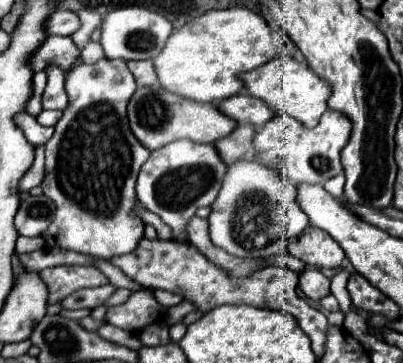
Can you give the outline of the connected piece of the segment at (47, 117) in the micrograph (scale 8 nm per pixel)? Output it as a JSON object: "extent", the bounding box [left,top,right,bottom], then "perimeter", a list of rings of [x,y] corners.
{"extent":[37,111,61,127],"perimeter":[[[43,111],[43,113],[37,117],[37,121],[39,121],[41,125],[45,125],[45,127],[55,127],[59,119],[61,119],[61,111]]]}

